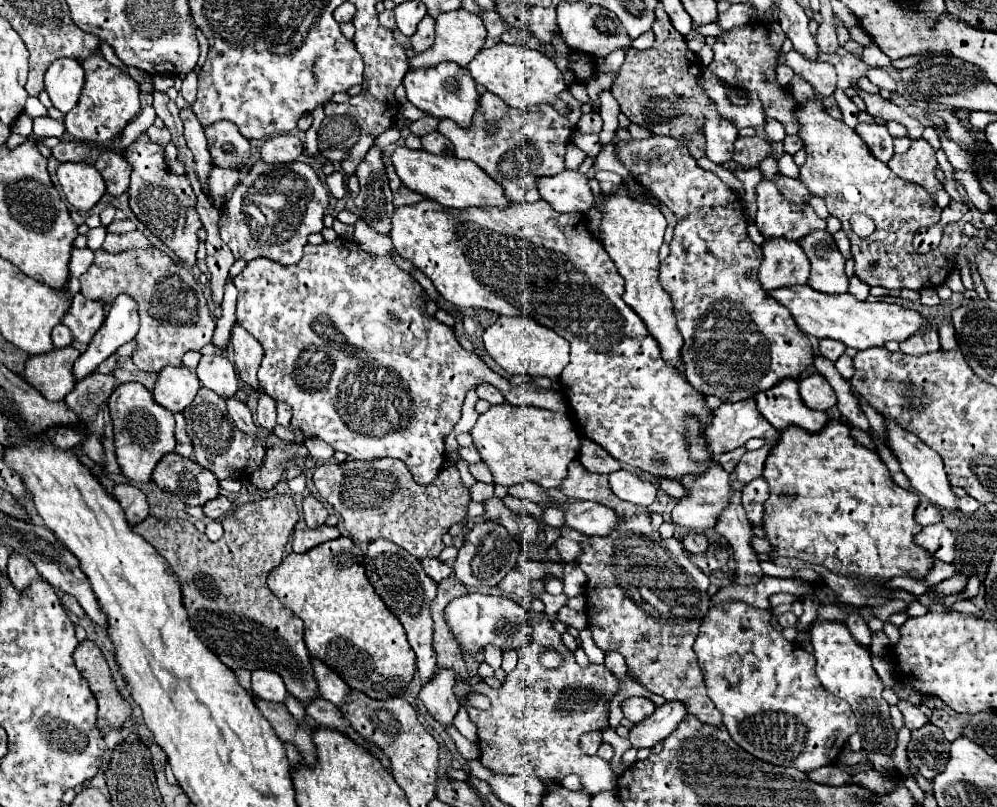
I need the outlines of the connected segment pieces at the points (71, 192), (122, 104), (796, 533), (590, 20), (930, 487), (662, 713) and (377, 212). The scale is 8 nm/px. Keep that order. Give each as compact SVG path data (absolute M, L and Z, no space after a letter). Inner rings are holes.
M61 163L57 179L67 201L77 211L89 211L105 193L101 173L89 163Z
M93 53L79 63L85 71L85 85L81 89L79 103L73 111L65 115L67 133L71 133L75 139L87 139L95 143L107 143L111 139L117 139L125 125L141 111L139 85L129 77L129 73L105 61L101 53Z
M831 421L829 429L817 433L817 437L797 427L785 429L769 461L765 461L763 477L771 487L763 513L763 531L771 543L771 559L795 557L821 565L835 575L879 581L889 581L899 575L921 579L933 567L933 557L913 541L915 533L923 529L913 519L919 495L895 485L879 455L857 443L841 421Z
M581 1L561 3L557 7L557 25L559 25L559 31L565 39L565 43L571 49L581 49L595 57L605 57L611 51L631 47L631 39L629 39L625 27L621 25L621 21L617 21L617 17L613 17L613 13L609 13L607 9L603 9L599 5L585 5Z
M885 421L885 429L887 429L887 447L891 449L891 453L897 457L899 465L901 465L901 471L907 475L907 479L911 481L911 487L917 489L923 497L927 497L929 501L937 503L941 509L947 509L951 513L959 513L955 503L957 503L957 497L953 495L951 491L951 485L949 485L949 479L945 477L945 469L943 469L943 461L941 457L931 449L927 447L921 439L917 439L917 435L905 431L903 427L895 425L893 421Z
M671 701L657 707L653 715L643 719L641 723L635 723L629 729L631 745L635 749L641 749L641 747L651 749L655 743L663 741L669 733L673 733L673 729L677 727L677 723L683 721L685 715L687 715L685 707L679 701Z
M373 145L367 151L365 159L357 165L355 175L361 185L361 191L355 199L359 217L375 231L387 235L391 229L391 215L395 207L393 207L393 195L389 189L389 179L385 173L383 149Z

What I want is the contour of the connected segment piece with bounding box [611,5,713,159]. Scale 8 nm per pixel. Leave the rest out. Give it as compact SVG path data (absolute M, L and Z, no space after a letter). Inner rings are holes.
M663 5L655 9L653 23L655 43L647 51L627 51L625 63L617 81L611 87L613 97L619 101L621 113L635 125L649 129L655 135L669 135L679 139L689 153L699 159L705 155L705 139L699 133L703 125L701 105L713 105L701 89L701 65L693 51L689 51L685 37L671 25Z

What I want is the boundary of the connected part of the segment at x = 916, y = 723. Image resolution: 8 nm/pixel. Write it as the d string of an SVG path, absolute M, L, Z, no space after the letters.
M899 701L897 707L901 709L901 713L903 713L903 717L905 717L905 727L907 727L909 731L921 729L923 725L929 723L929 717L923 715L923 713L921 713L915 705L911 705L909 701Z

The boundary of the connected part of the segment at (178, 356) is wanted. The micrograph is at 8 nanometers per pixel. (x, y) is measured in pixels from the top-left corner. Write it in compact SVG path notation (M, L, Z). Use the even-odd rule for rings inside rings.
M157 247L129 249L115 255L99 249L79 281L83 297L101 301L103 305L111 305L123 293L137 301L141 327L135 335L137 345L131 359L141 371L159 373L167 365L181 365L185 351L199 351L211 343L215 319L207 309L201 283Z

